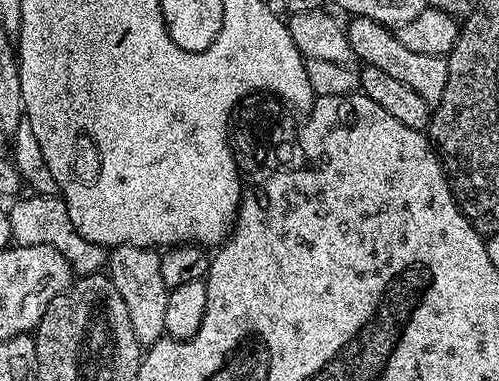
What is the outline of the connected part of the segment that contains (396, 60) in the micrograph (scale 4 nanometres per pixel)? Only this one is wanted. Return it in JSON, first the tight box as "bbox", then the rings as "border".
{"bbox":[345,16,448,105],"border":[[[363,16],[353,17],[345,25],[346,37],[350,43],[350,49],[354,51],[355,57],[363,65],[371,64],[376,70],[384,70],[392,78],[404,82],[404,86],[412,86],[420,98],[428,105],[436,105],[440,98],[444,98],[444,82],[448,82],[448,66],[441,56],[432,54],[416,54],[416,50],[408,50],[408,46],[402,45],[397,35],[384,24],[378,24],[372,18]]]}

